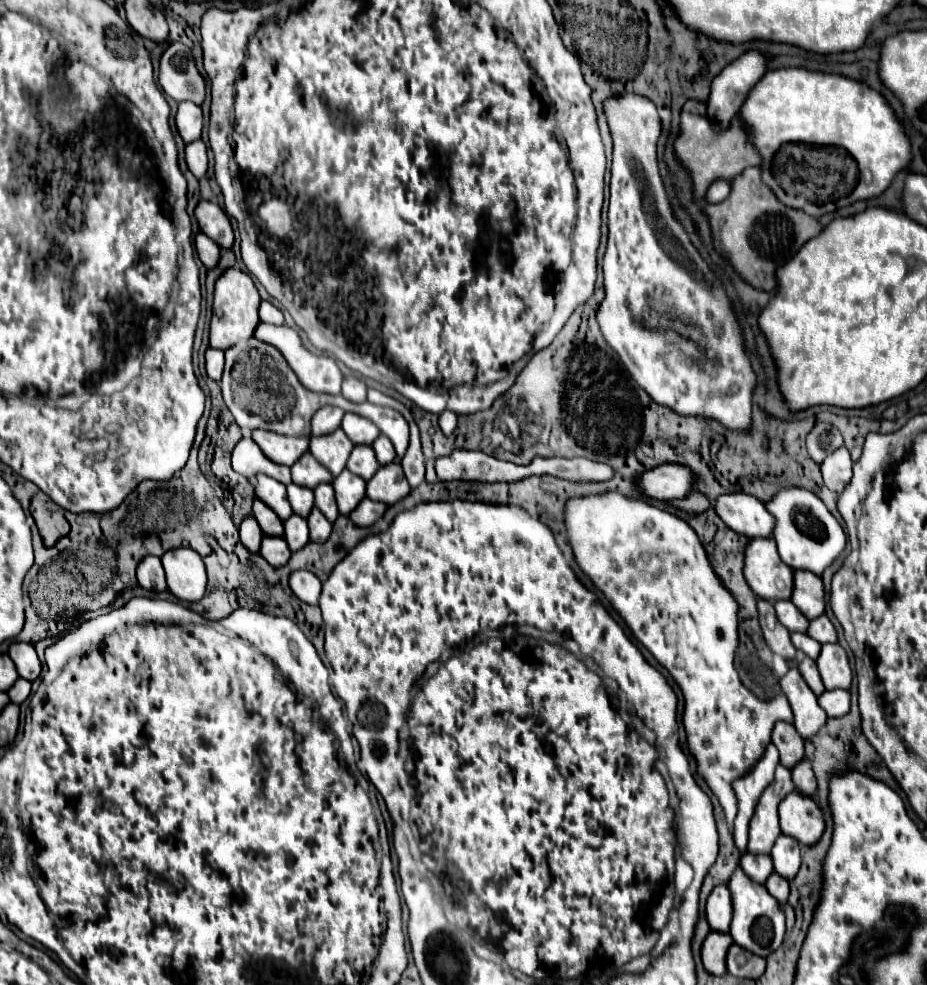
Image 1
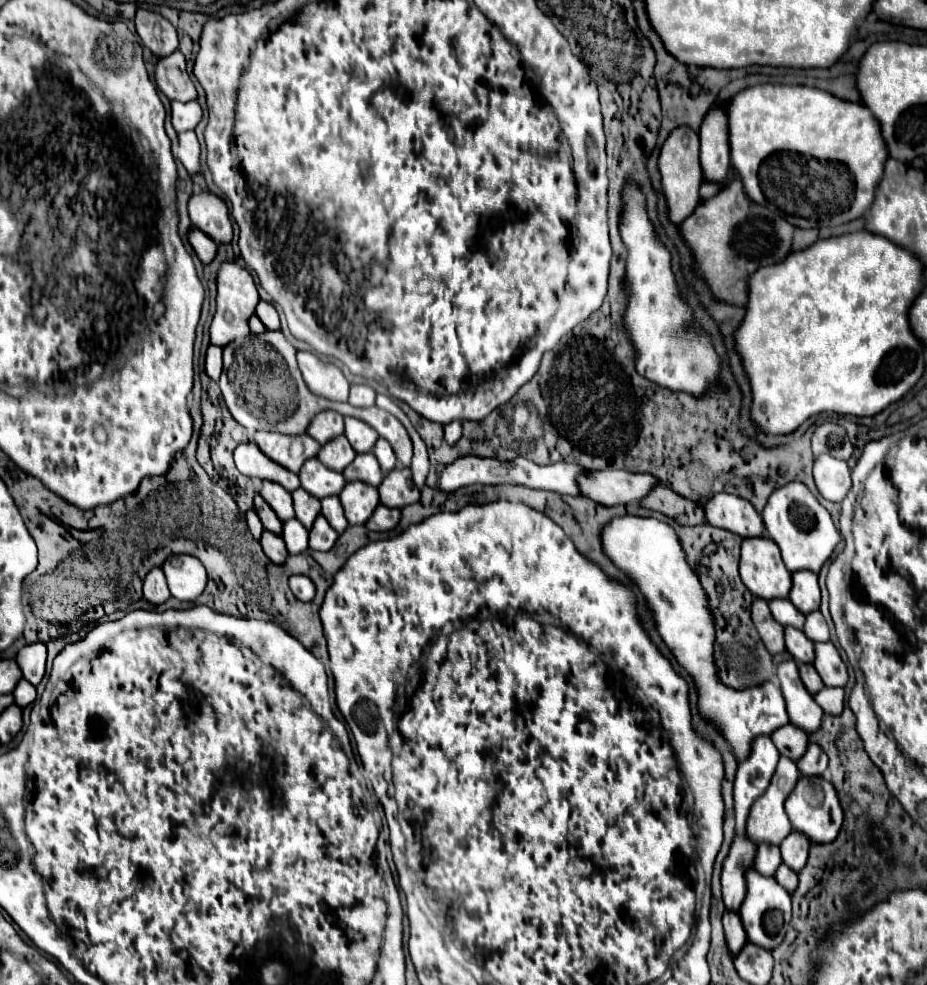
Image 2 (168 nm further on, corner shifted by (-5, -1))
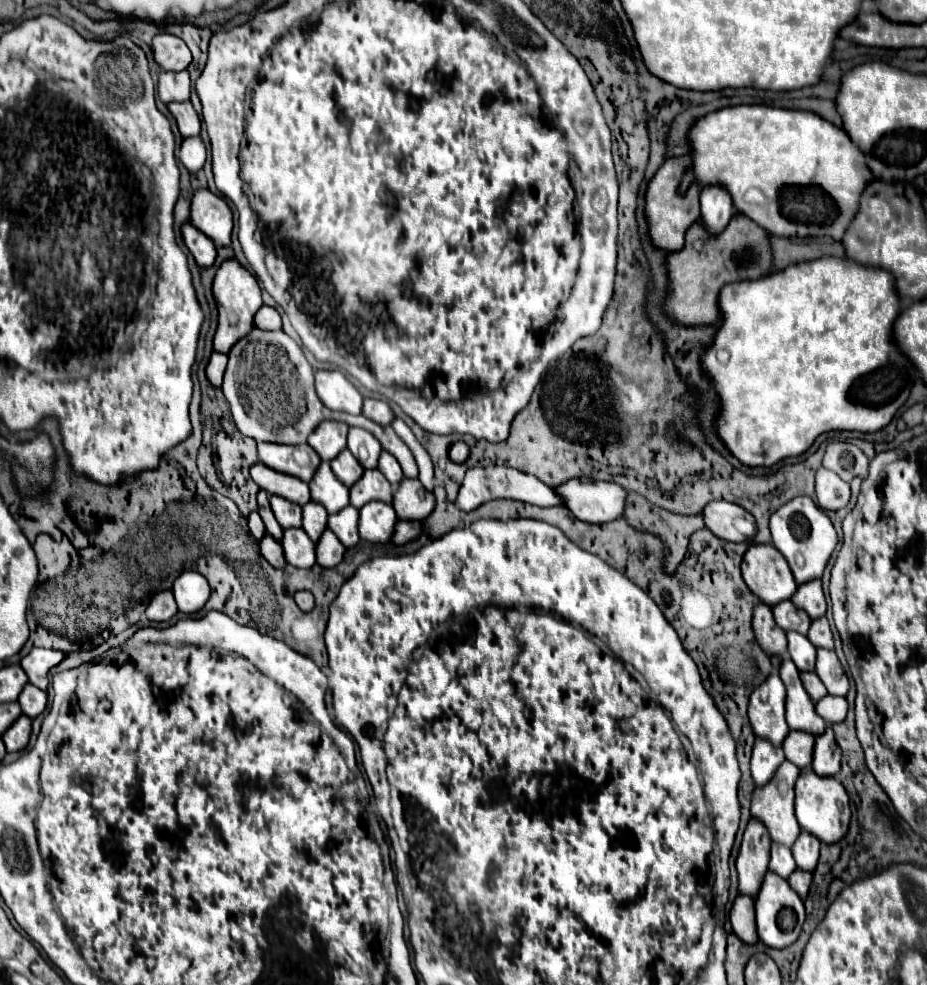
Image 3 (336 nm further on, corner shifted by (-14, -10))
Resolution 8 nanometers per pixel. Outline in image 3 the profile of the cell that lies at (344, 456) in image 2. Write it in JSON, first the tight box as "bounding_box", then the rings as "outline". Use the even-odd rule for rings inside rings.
{"bounding_box":[330,448,364,486],"outline":[[[346,448],[346,450],[342,450],[332,462],[330,462],[330,466],[332,466],[332,472],[336,474],[336,478],[340,480],[340,482],[344,482],[346,486],[352,486],[362,474],[364,474],[364,468],[358,464],[358,460],[352,456],[352,452]]]}

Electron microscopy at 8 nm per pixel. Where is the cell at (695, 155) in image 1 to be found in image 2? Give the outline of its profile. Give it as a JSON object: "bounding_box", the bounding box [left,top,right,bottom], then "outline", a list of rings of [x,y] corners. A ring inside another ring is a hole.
{"bounding_box":[657,127,703,225],"outline":[[[677,127],[663,143],[657,167],[661,173],[661,187],[669,209],[669,221],[679,225],[693,213],[699,203],[699,185],[703,183],[703,173],[699,167],[699,135],[689,127]]]}

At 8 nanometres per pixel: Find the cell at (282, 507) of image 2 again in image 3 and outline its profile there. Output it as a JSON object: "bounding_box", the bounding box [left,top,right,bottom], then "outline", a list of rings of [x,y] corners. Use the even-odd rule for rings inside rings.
{"bounding_box":[270,496,302,528],"outline":[[[270,496],[272,512],[278,518],[278,524],[286,528],[302,528],[302,508],[282,496]]]}

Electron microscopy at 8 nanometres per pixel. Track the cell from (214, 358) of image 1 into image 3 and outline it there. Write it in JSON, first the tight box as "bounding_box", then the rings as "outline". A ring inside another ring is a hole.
{"bounding_box":[206,352,228,386],"outline":[[[214,352],[210,356],[210,362],[206,366],[206,376],[208,376],[208,380],[210,380],[212,386],[220,386],[222,384],[222,376],[224,376],[224,370],[226,370],[226,362],[228,362],[228,356],[226,354]]]}

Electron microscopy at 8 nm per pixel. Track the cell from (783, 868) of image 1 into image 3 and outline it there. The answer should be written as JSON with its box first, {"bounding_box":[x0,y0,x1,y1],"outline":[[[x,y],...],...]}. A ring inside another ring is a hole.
{"bounding_box":[792,832,820,872],"outline":[[[802,832],[792,846],[792,856],[800,870],[814,872],[818,864],[818,856],[820,856],[820,840],[810,836],[808,832]]]}

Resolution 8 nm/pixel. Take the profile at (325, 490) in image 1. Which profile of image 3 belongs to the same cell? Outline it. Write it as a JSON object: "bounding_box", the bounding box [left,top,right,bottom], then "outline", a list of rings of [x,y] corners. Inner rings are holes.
{"bounding_box":[328,506,360,548],"outline":[[[346,506],[344,510],[328,516],[328,528],[340,538],[346,548],[352,548],[360,542],[358,536],[358,510],[354,506]]]}

